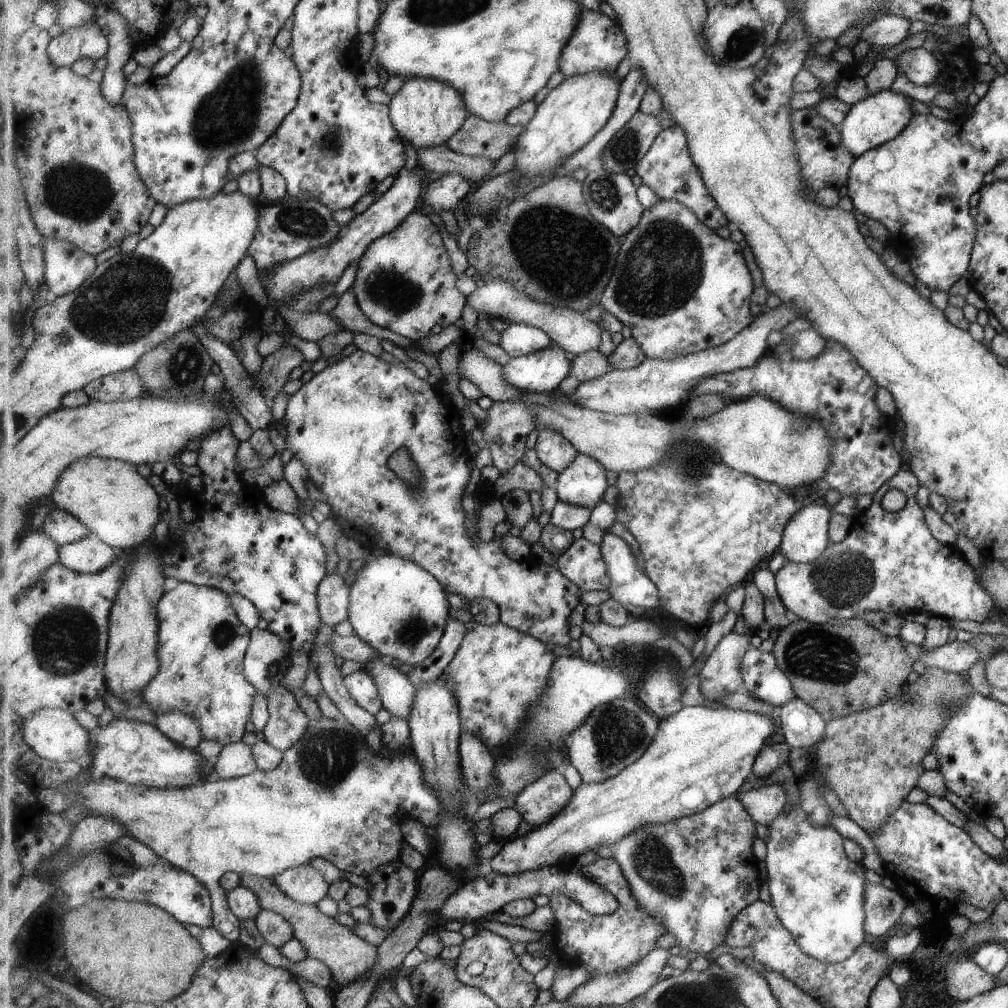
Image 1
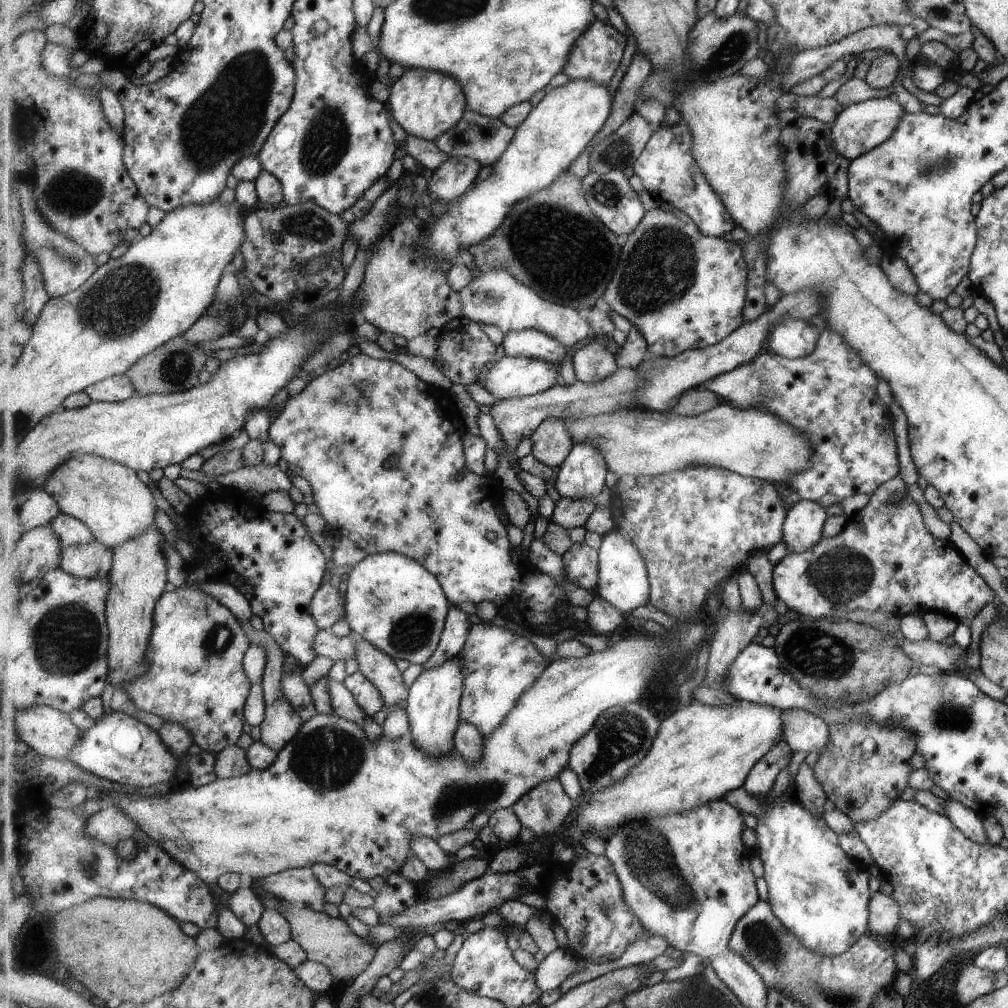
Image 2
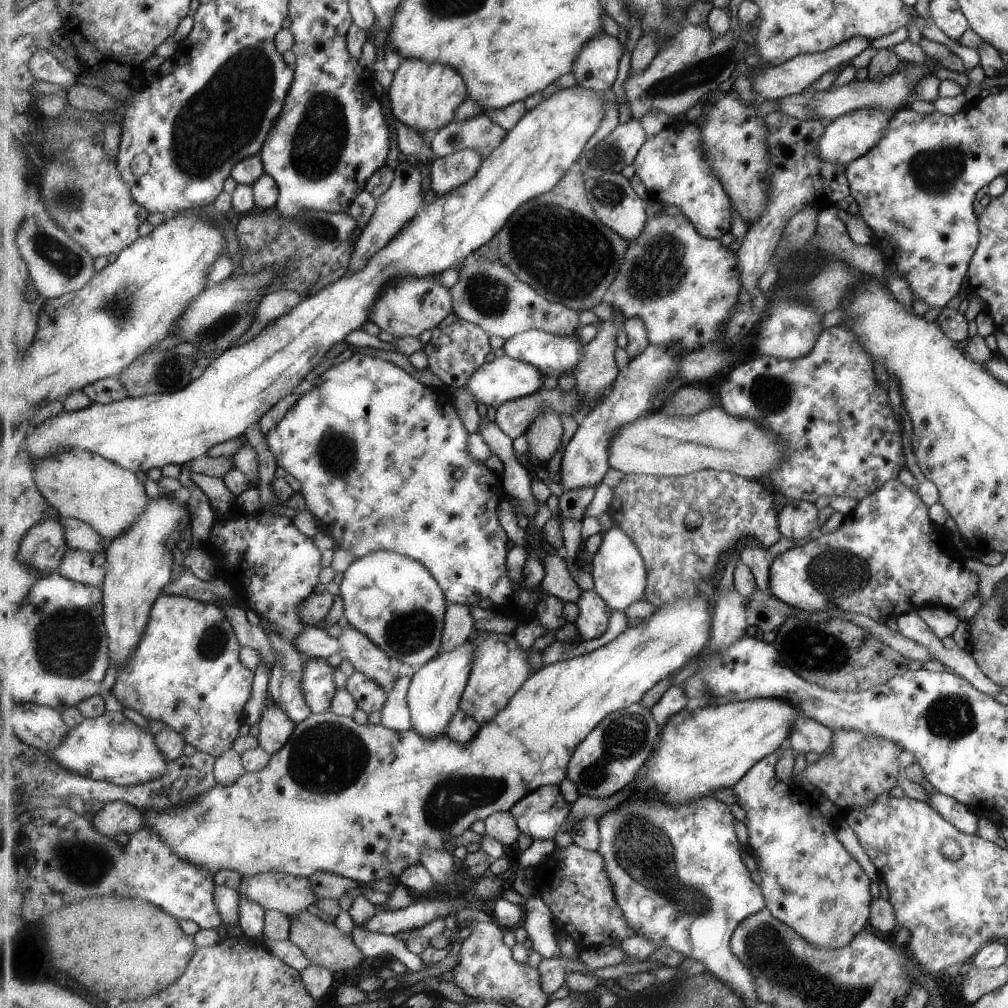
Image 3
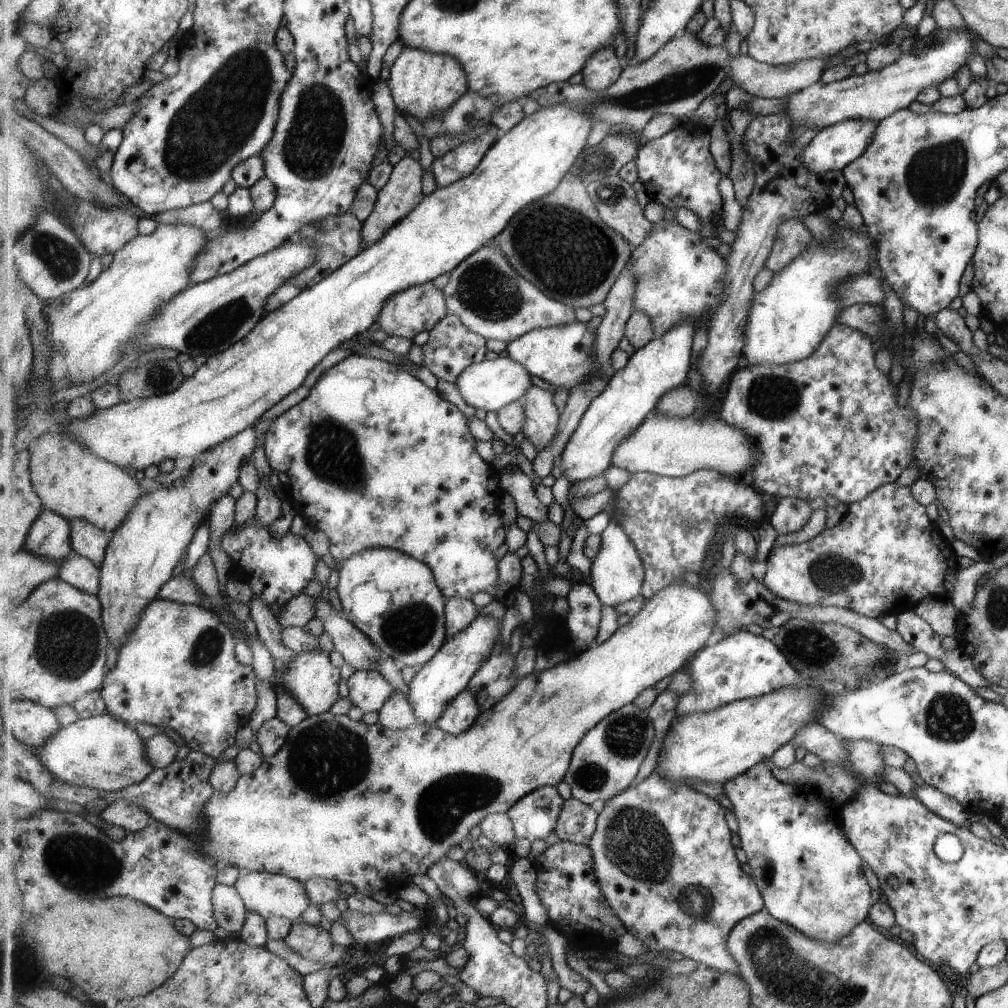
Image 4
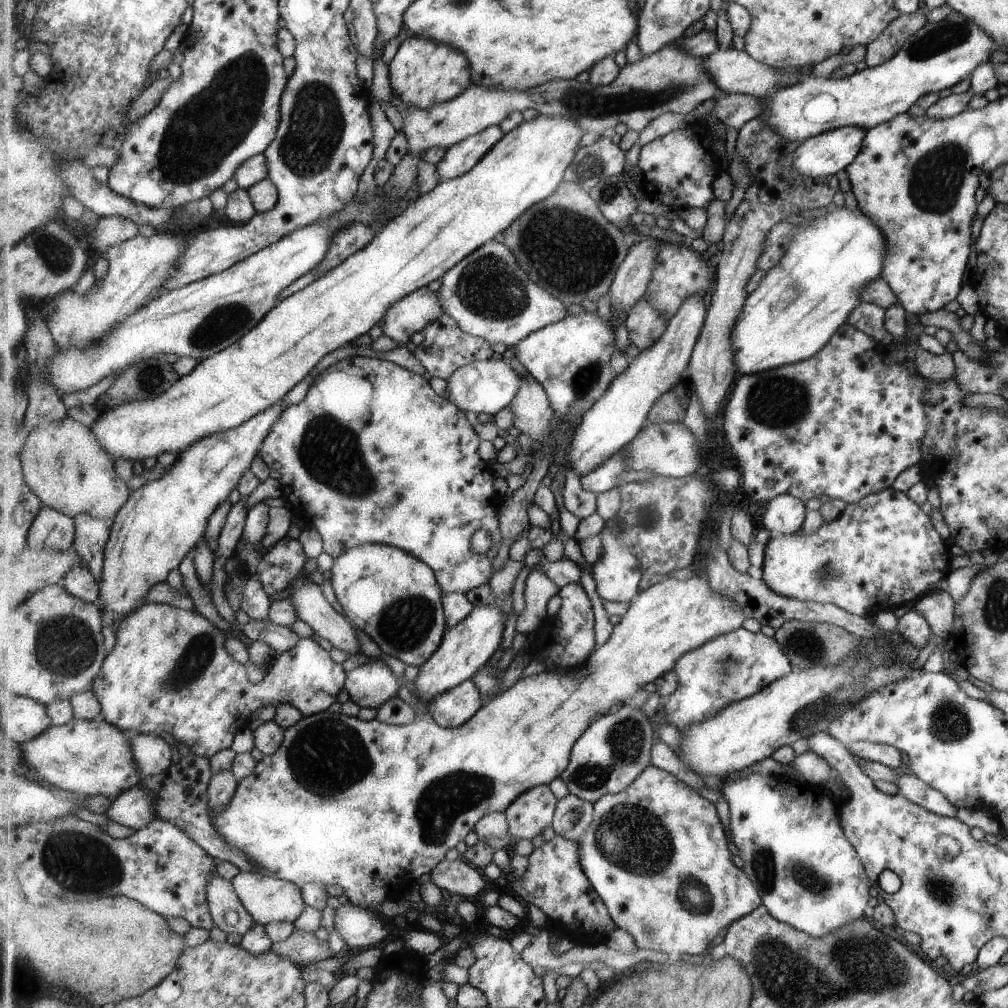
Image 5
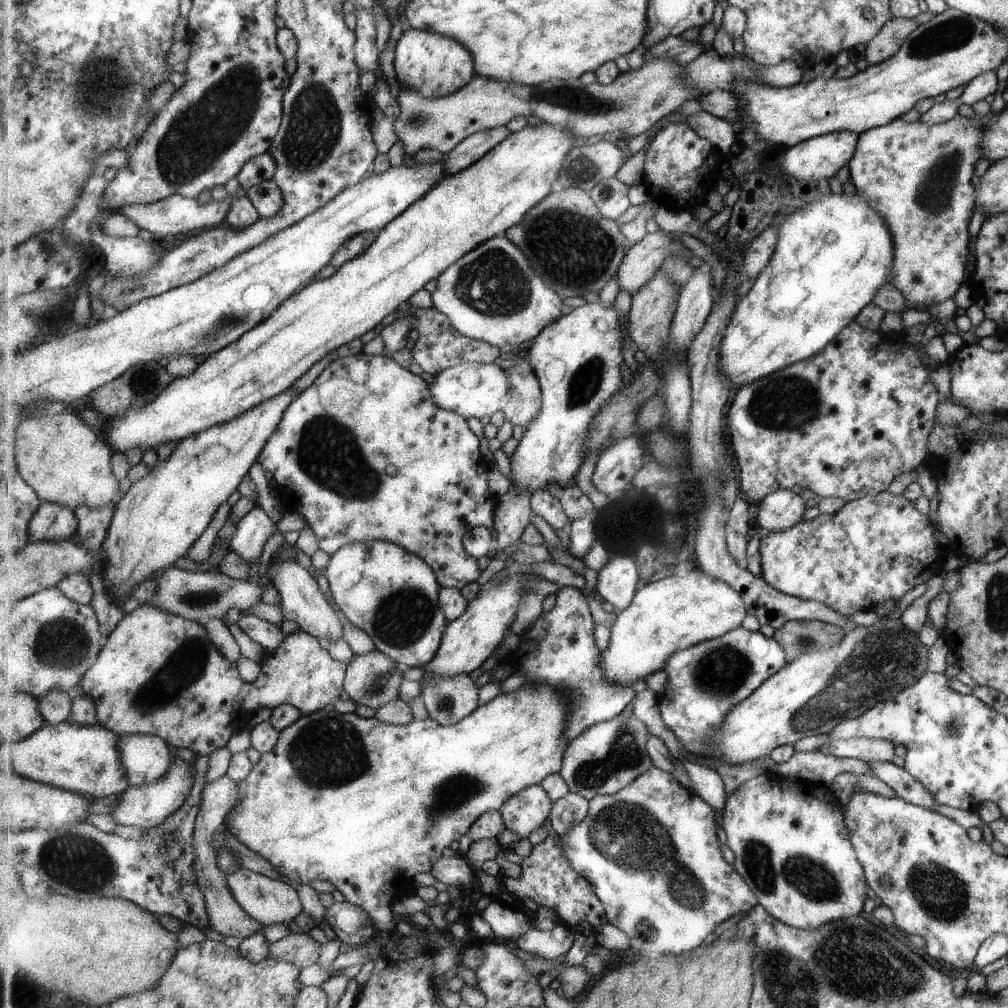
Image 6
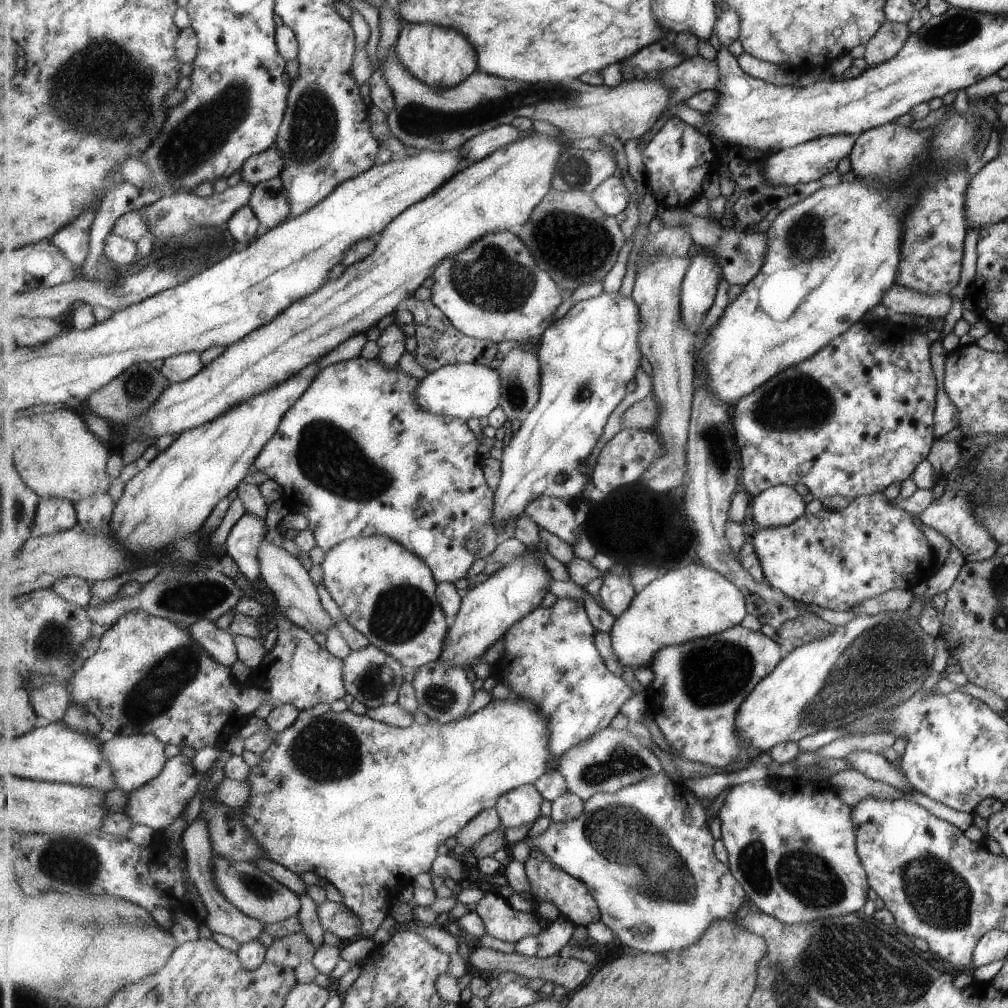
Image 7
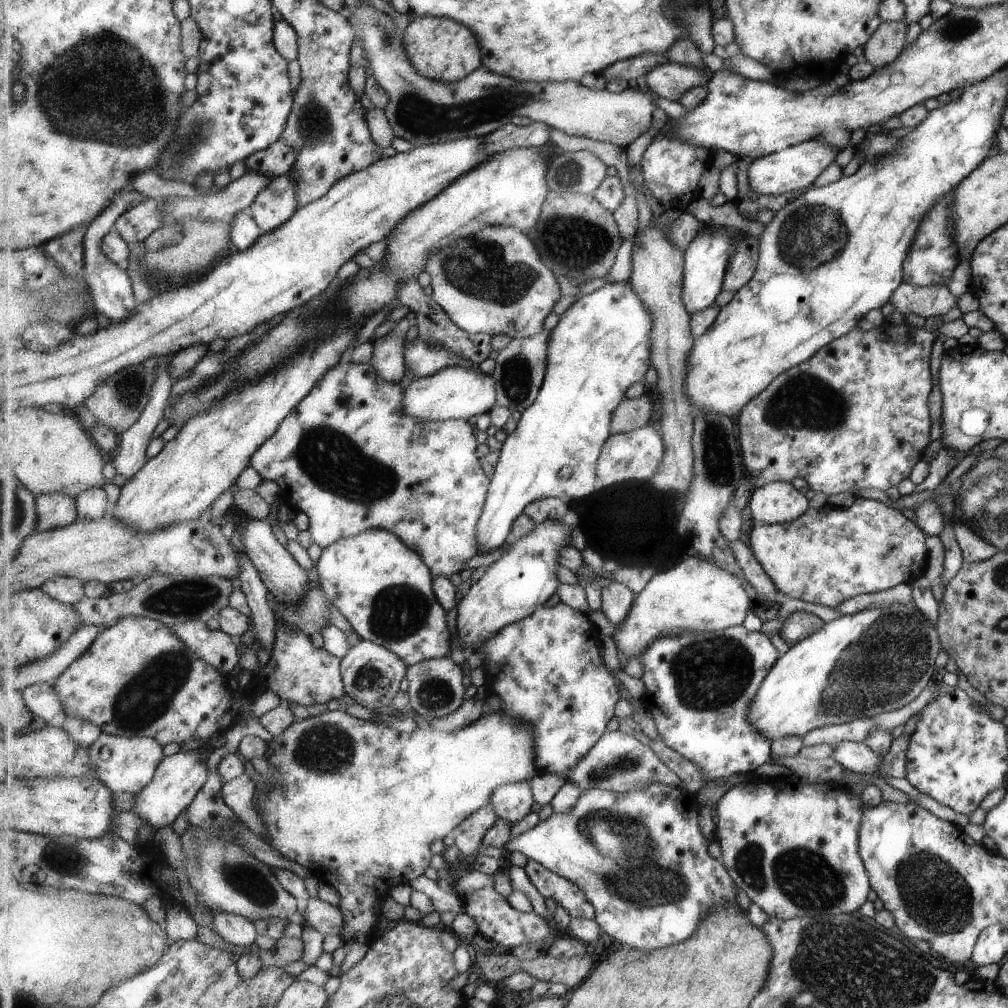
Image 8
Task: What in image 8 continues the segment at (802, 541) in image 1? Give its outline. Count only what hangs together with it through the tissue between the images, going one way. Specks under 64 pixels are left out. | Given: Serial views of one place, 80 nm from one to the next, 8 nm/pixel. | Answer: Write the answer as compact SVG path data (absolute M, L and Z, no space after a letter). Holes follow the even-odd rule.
M775 481L755 488L749 501L753 520L759 523L790 523L807 512L809 501L787 481Z

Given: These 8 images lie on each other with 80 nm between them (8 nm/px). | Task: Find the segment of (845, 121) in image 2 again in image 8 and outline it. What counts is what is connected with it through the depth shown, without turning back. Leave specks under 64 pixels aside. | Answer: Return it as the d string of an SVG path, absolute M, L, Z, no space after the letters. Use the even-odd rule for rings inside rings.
M817 139L808 140L782 151L775 151L770 155L761 157L749 168L752 189L762 195L779 196L794 190L811 186L815 179L834 162L835 156L840 151L835 145L828 145Z

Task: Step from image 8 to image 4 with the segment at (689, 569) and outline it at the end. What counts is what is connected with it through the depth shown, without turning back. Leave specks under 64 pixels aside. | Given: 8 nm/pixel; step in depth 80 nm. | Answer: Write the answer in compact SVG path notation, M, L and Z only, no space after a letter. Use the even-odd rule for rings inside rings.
M670 584L658 592L653 598L646 599L640 611L631 618L630 622L620 626L619 630L601 646L596 649L587 649L577 654L574 658L557 663L547 670L533 671L519 681L517 687L500 700L489 712L481 713L478 720L465 735L453 736L439 727L432 727L425 723L417 722L406 729L396 729L383 726L377 722L366 724L363 721L353 721L347 715L336 715L331 711L320 715L309 715L303 722L292 728L287 742L279 749L276 755L265 757L263 764L255 771L239 777L237 786L230 790L228 796L223 796L215 791L210 798L209 805L205 806L205 818L209 818L210 838L204 841L193 838L196 845L215 864L231 865L246 872L267 871L279 873L301 882L307 882L313 877L335 879L342 883L349 882L357 888L357 892L369 896L369 892L386 890L395 894L396 899L411 902L414 906L430 905L431 896L427 895L413 882L413 875L427 873L428 868L443 858L455 844L461 844L469 836L469 832L479 826L482 820L491 813L507 813L514 804L535 789L545 785L557 786L566 778L570 771L570 764L578 744L586 738L587 733L606 716L622 709L647 688L655 686L659 680L669 678L678 671L683 671L690 660L703 650L707 641L714 632L716 623L716 608L709 594L703 592L699 586L695 588L689 584Z

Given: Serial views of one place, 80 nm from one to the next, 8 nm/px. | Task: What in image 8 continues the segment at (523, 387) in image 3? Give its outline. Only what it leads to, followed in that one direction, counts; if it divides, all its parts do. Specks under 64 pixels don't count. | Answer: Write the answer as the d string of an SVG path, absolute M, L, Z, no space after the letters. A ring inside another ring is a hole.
M455 365L445 367L426 377L415 377L407 383L406 398L402 399L404 411L421 420L446 421L463 419L489 413L498 402L496 380L491 374L481 372L477 366L467 368Z

